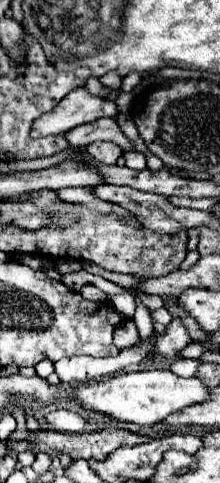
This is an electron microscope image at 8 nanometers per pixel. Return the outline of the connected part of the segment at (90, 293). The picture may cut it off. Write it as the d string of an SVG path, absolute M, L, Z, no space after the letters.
M85 285L85 287L81 289L81 295L83 295L85 299L91 299L91 301L107 301L107 293L99 291L99 289L93 287L93 285Z

